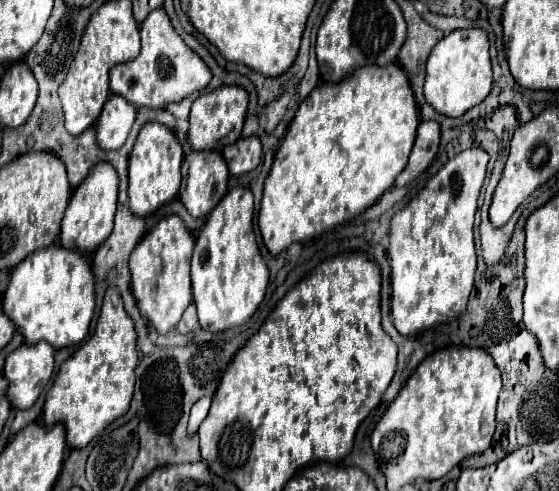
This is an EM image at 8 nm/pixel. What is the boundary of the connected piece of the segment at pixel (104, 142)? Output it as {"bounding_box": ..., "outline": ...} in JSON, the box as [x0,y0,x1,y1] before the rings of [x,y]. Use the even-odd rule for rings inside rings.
{"bounding_box":[98,95,136,149],"outline":[[[110,95],[100,117],[98,117],[98,147],[100,149],[120,149],[132,129],[136,119],[136,107],[120,95]]]}

